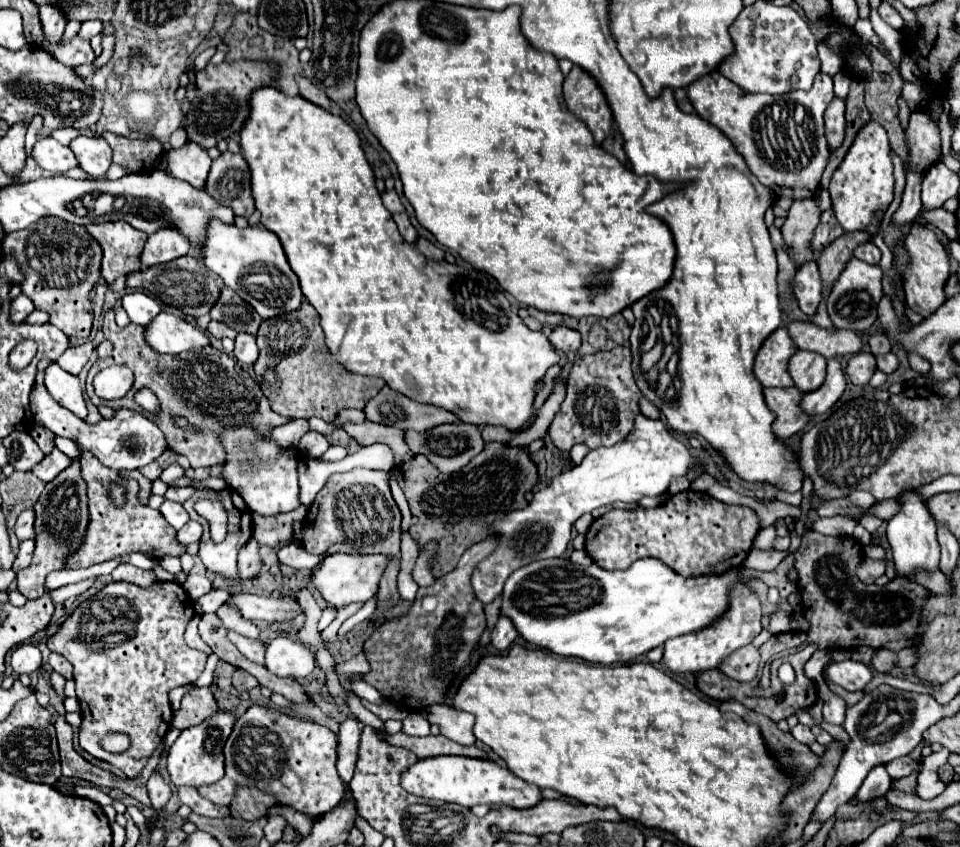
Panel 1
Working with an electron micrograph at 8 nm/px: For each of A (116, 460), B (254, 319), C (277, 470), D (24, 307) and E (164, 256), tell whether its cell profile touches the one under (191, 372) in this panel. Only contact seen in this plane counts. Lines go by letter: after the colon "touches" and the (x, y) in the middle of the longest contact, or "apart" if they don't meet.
A: touches (158, 427)
B: apart
C: touches (237, 427)
D: apart
E: apart

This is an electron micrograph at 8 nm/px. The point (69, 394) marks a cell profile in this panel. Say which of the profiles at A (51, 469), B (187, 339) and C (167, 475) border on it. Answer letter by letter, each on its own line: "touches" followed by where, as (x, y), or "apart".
A: apart
B: apart
C: apart

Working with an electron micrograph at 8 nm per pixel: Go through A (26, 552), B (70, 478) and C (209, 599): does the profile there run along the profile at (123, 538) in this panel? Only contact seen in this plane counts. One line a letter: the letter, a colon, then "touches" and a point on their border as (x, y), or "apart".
A: apart
B: touches (88, 514)
C: apart

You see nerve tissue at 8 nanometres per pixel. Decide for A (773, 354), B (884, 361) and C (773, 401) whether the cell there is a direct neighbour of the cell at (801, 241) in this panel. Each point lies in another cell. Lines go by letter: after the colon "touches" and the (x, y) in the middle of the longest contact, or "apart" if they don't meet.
A: apart
B: apart
C: apart

